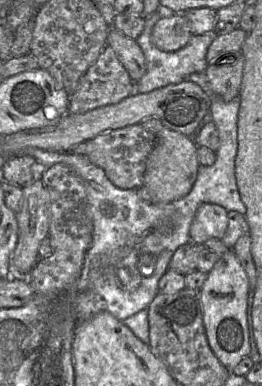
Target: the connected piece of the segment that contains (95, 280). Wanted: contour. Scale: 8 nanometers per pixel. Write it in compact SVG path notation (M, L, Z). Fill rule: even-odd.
M205 71L186 76L186 81L200 85L210 97L211 121L216 125L219 144L215 151L214 164L199 165L192 189L181 199L157 204L144 202L139 198L137 189L116 187L107 178L104 170L93 164L85 155L39 148L26 148L17 153L33 157L42 168L64 164L70 167L84 184L93 223L93 235L75 292L77 325L106 311L122 321L137 338L149 345L148 306L158 293L159 280L168 270L174 252L190 242L189 229L198 207L203 203L211 203L222 206L227 212L234 210L243 215L246 213L235 177L240 94L230 101L224 101L210 88Z

